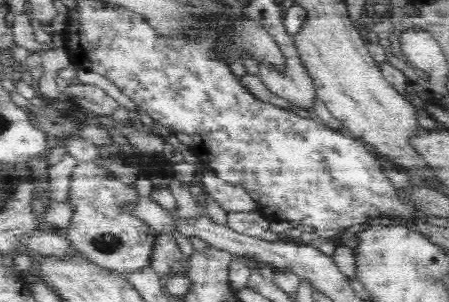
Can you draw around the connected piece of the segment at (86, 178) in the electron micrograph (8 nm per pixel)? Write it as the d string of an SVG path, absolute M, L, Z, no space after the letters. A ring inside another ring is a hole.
M79 162L72 173L67 197L73 214L62 233L72 249L100 268L114 269L116 272L145 269L150 266L155 242L160 235L128 210L139 199L135 186L117 180L105 167L94 162Z

